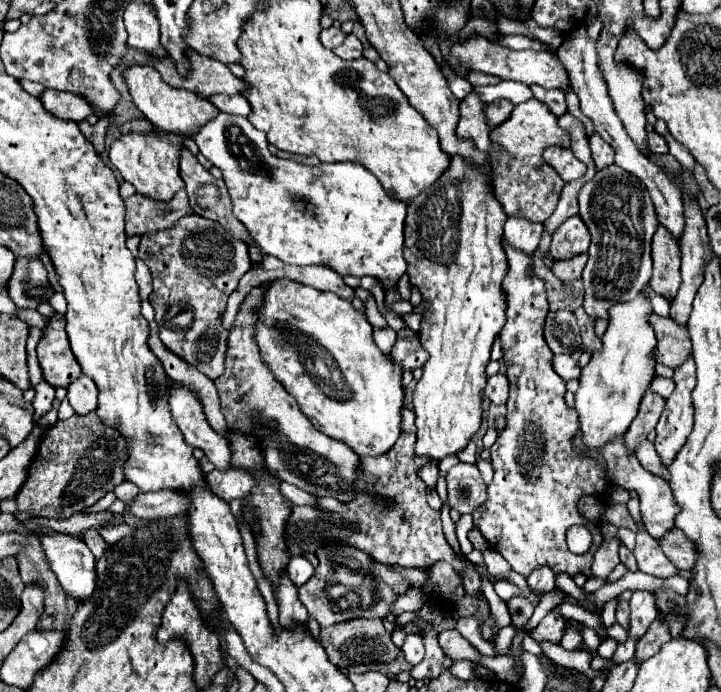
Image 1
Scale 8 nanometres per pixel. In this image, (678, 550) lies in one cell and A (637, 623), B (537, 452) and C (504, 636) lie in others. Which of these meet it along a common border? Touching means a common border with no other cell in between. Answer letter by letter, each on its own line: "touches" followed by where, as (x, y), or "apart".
A: apart
B: apart
C: apart

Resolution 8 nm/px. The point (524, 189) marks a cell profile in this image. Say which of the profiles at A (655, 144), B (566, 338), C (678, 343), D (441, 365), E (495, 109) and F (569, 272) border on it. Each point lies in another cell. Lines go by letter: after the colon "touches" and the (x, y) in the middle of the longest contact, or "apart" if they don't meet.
A: apart
B: apart
C: apart
D: touches (496, 196)
E: touches (504, 120)
F: apart

